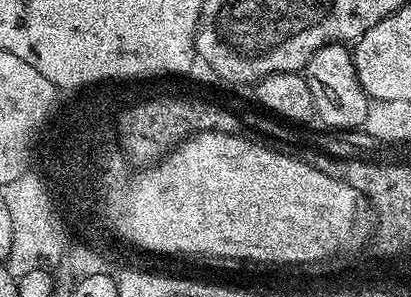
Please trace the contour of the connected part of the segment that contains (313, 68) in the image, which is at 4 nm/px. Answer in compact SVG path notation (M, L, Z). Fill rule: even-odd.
M341 42L324 45L308 60L304 70L310 87L315 116L334 131L361 128L366 119L370 98L357 81L357 69L353 65L351 50Z

